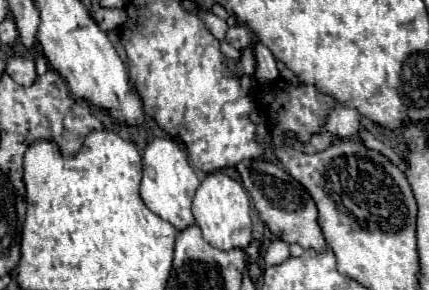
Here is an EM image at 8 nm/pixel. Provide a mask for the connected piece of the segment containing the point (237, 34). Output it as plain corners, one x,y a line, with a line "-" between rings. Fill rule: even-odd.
237,24
233,28
229,28
227,32
227,42
231,46
235,46
237,50
243,50
245,46
251,46
251,34
243,24

